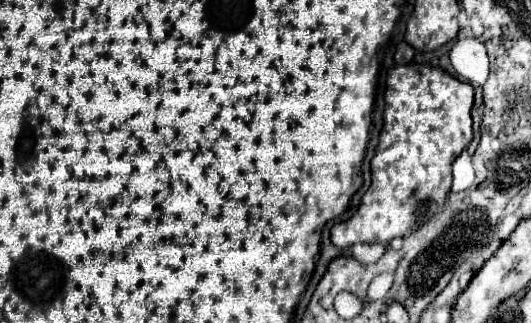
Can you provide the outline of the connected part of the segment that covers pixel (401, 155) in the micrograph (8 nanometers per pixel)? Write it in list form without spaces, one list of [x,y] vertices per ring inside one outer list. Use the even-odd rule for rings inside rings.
[[[400,65],[388,71],[386,79],[386,109],[384,129],[376,155],[372,157],[372,185],[364,193],[356,215],[344,223],[332,227],[332,243],[338,249],[348,249],[356,243],[388,245],[396,237],[406,237],[416,225],[430,221],[438,209],[446,203],[446,195],[452,187],[452,163],[472,141],[472,109],[474,91],[470,85],[450,77],[440,67],[430,65]]]

